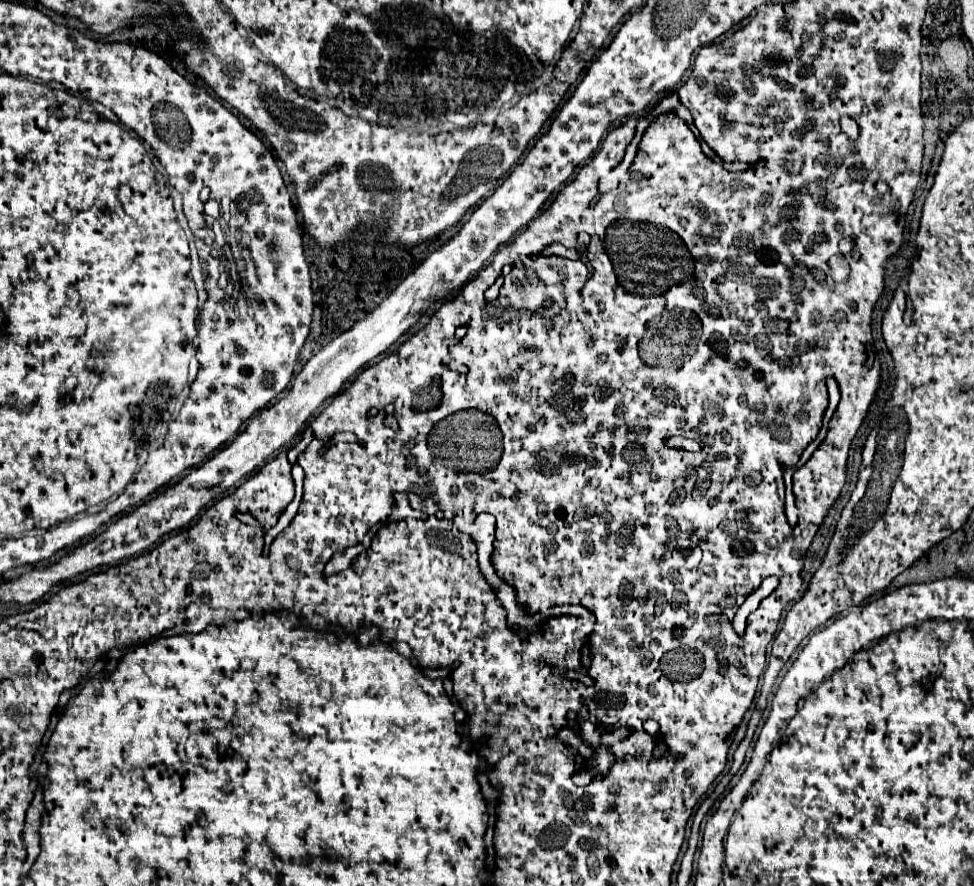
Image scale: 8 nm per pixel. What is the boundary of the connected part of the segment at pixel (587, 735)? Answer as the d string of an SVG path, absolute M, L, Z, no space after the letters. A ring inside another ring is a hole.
M583 722L583 730L581 730L581 736L583 736L583 740L587 740L589 744L593 744L593 746L597 746L599 744L599 730L597 730L597 726L595 724L591 724L591 722Z

